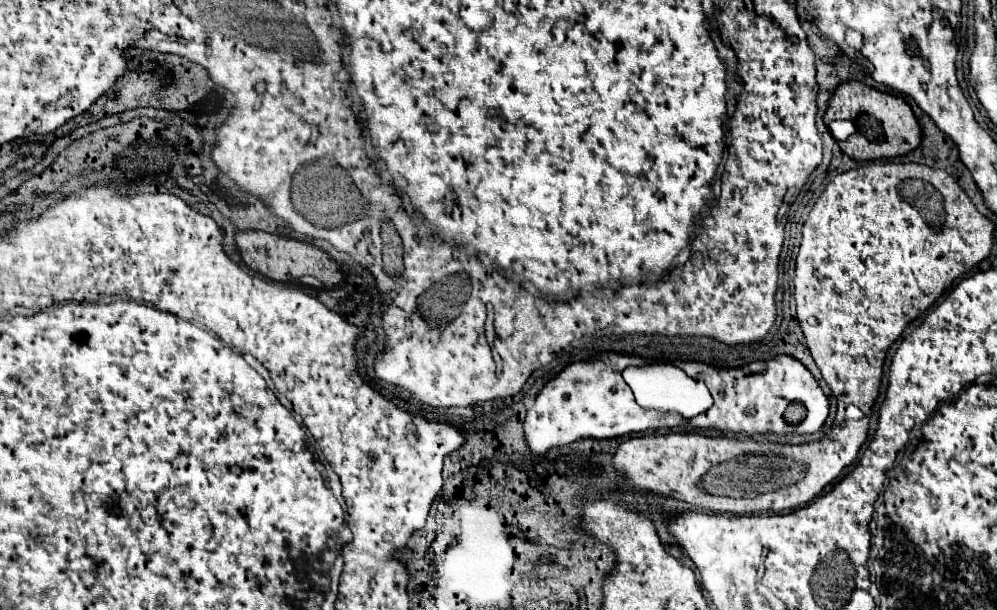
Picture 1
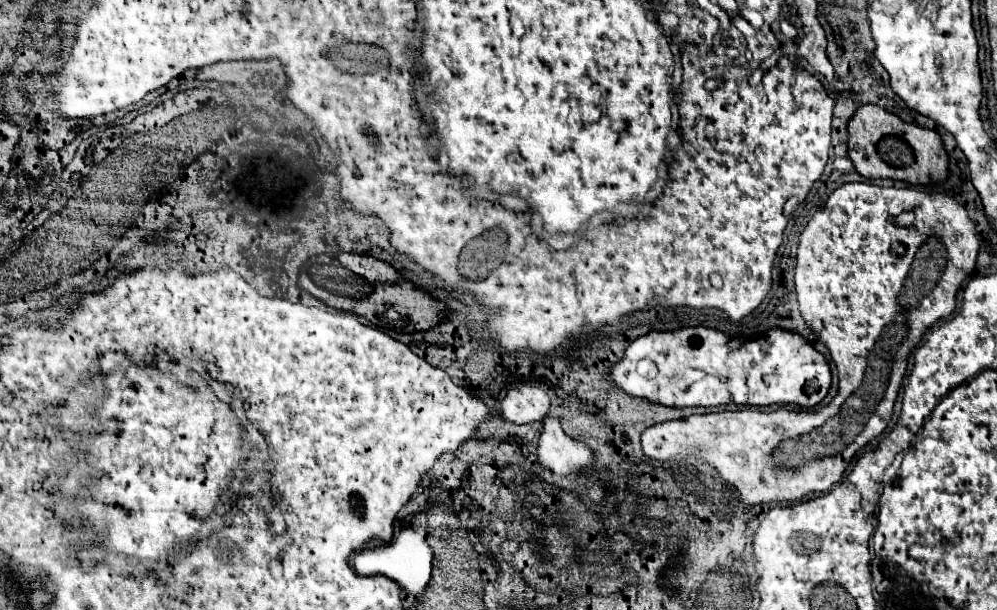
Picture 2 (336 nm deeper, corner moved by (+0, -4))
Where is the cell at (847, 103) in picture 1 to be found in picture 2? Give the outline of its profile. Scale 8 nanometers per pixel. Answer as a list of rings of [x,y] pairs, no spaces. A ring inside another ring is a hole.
[[[861,105],[849,121],[849,159],[867,179],[899,179],[911,185],[931,185],[947,179],[947,153],[939,133],[907,123],[879,105]]]

